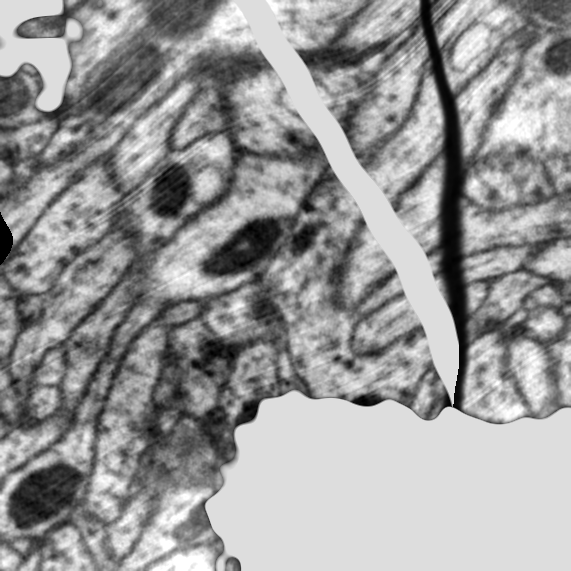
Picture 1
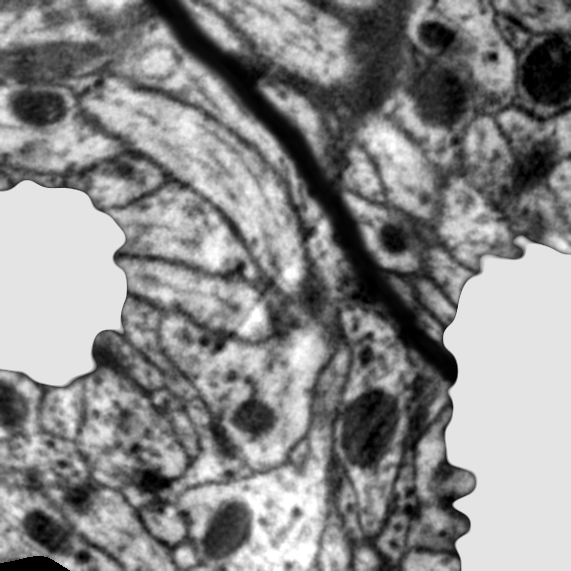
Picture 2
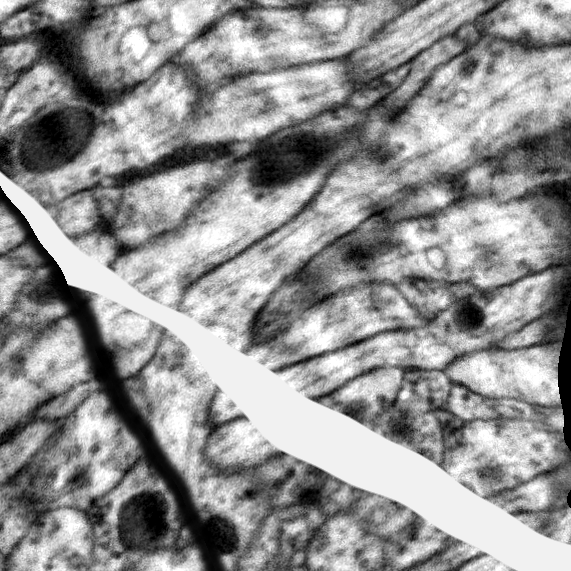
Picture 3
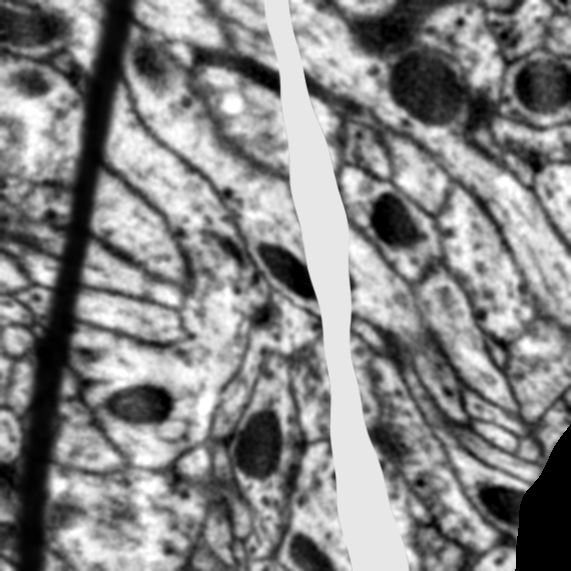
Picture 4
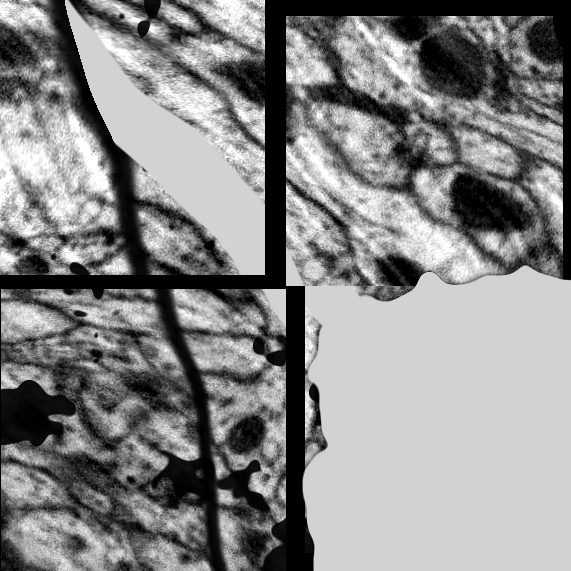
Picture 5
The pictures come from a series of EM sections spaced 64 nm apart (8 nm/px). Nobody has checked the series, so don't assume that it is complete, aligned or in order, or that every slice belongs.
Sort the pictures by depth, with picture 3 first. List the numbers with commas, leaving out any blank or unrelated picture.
3, 5, 4, 1, 2

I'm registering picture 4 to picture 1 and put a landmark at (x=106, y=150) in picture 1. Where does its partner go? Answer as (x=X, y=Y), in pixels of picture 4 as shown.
(x=443, y=161)

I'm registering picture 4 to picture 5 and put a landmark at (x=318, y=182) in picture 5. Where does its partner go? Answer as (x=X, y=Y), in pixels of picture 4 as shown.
(x=210, y=153)

